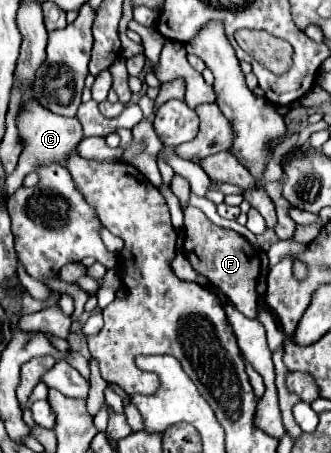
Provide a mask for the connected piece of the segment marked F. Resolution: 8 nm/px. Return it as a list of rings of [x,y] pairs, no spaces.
[[[198,208],[184,210],[184,224],[186,224],[184,254],[190,260],[192,268],[198,274],[204,274],[216,288],[220,288],[246,318],[256,318],[258,316],[256,282],[260,276],[260,258],[254,256],[254,248],[250,246],[250,242],[234,230],[226,230],[212,224]]]

